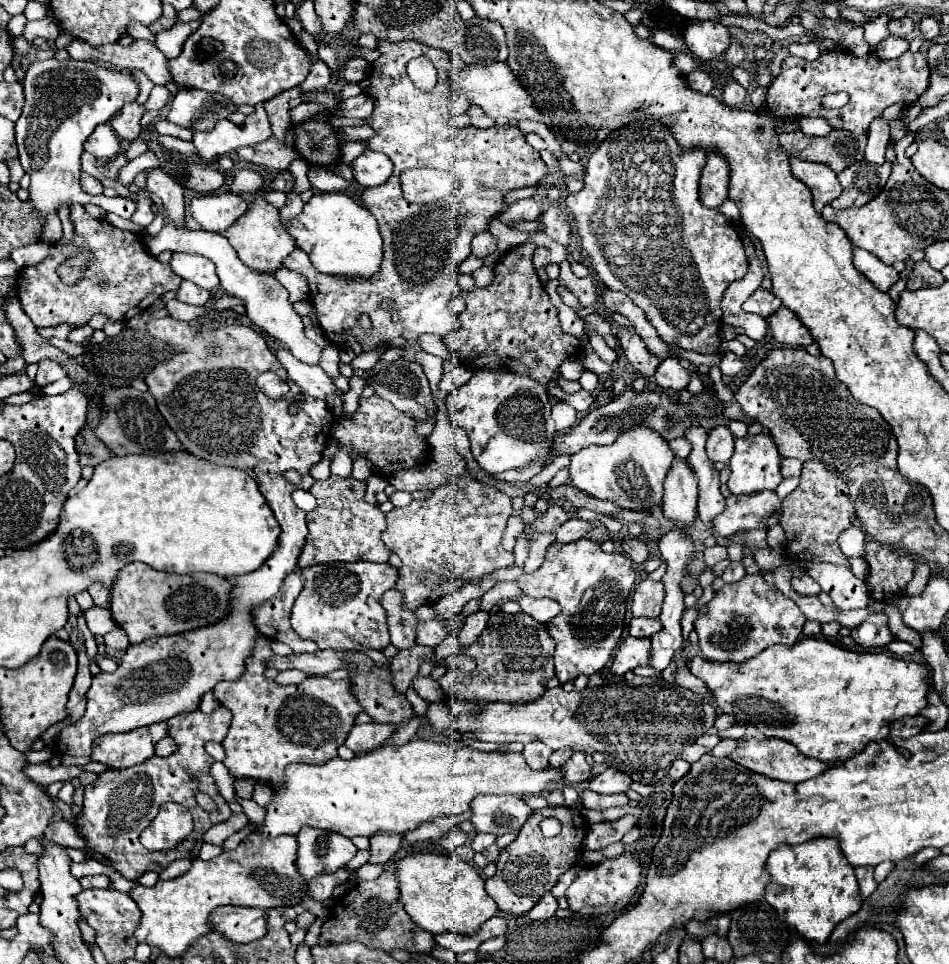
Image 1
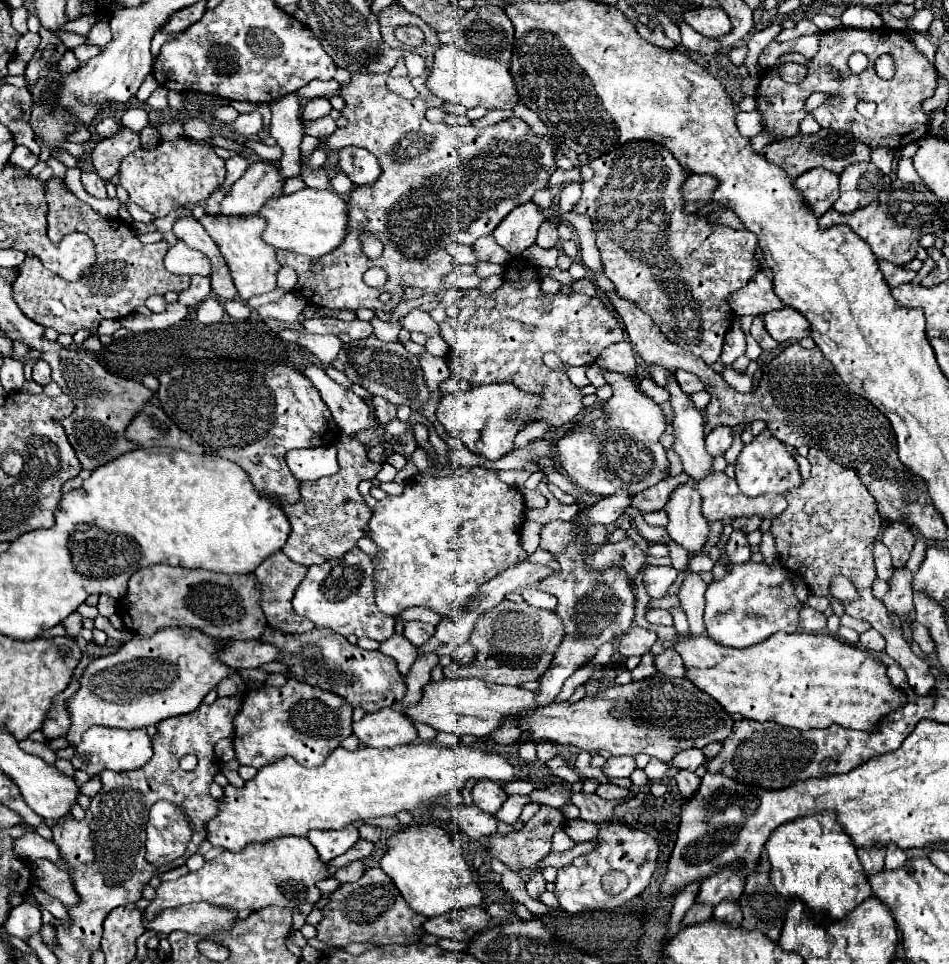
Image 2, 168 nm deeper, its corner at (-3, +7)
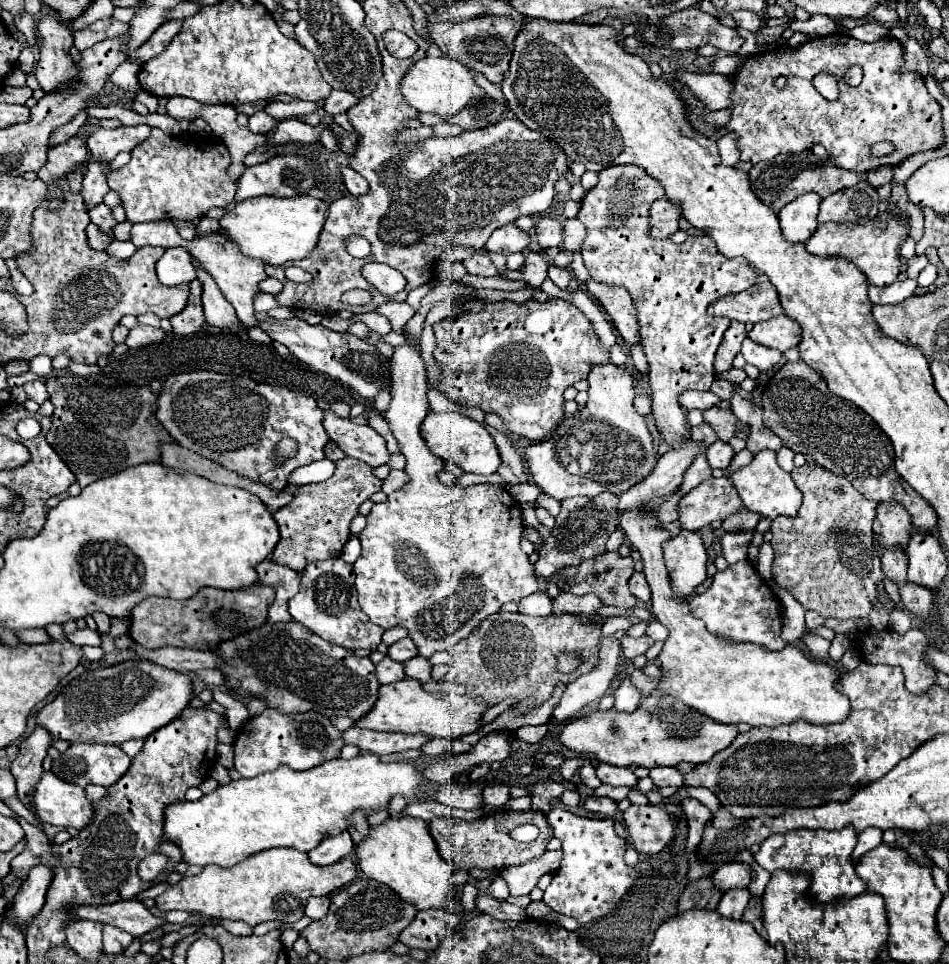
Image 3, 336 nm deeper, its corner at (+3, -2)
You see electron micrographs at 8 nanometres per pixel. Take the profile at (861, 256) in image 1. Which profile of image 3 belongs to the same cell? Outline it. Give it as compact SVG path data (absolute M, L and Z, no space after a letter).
M903 279L903 281L895 281L887 287L869 287L869 299L873 303L881 303L881 305L887 305L887 303L901 303L905 301L907 297L913 295L917 283L913 279Z

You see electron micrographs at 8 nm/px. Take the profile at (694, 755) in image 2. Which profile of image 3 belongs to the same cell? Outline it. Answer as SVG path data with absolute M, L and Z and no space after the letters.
M655 767L649 773L651 781L655 783L655 787L667 787L667 785L675 785L681 787L683 785L683 773L679 773L675 767Z

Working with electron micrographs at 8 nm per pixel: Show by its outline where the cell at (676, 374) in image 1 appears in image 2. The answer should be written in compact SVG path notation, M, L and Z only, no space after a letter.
M675 370L673 376L675 376L675 380L679 382L679 386L681 386L681 390L683 390L685 394L693 394L693 392L705 388L703 382L701 382L697 376L693 376L693 374L685 372L685 370Z

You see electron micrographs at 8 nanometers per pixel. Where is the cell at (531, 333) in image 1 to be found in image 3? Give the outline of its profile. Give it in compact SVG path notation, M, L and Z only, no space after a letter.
M531 299L517 305L513 301L487 303L479 313L461 313L453 319L433 325L437 347L433 357L441 369L441 377L433 383L449 401L465 407L479 407L497 413L505 427L529 441L543 441L563 419L563 391L585 379L591 363L607 363L609 349L603 349L589 319L563 299L543 303Z

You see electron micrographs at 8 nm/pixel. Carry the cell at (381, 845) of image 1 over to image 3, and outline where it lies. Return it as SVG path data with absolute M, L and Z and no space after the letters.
M313 897L307 903L305 915L309 919L323 919L327 915L327 911L329 911L329 897Z

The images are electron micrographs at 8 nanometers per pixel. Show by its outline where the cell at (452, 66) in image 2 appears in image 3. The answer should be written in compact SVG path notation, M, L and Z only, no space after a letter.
M423 57L411 65L411 69L405 73L399 91L403 93L403 99L417 109L419 113L435 113L441 117L449 117L465 107L469 107L475 99L483 97L485 91L473 81L473 75L469 69L465 69L459 61L449 57Z

